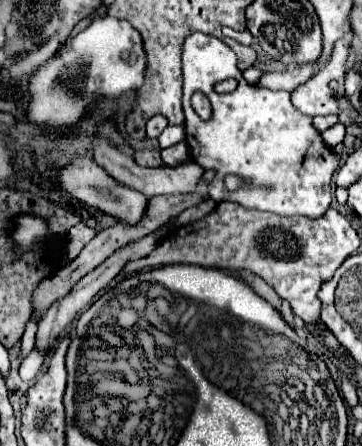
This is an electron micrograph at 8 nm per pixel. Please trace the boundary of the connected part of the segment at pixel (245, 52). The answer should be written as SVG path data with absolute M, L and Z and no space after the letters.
M226 41L228 47L232 47L232 51L238 55L238 69L244 71L248 69L254 61L256 61L256 51L252 47L242 47L238 41Z

